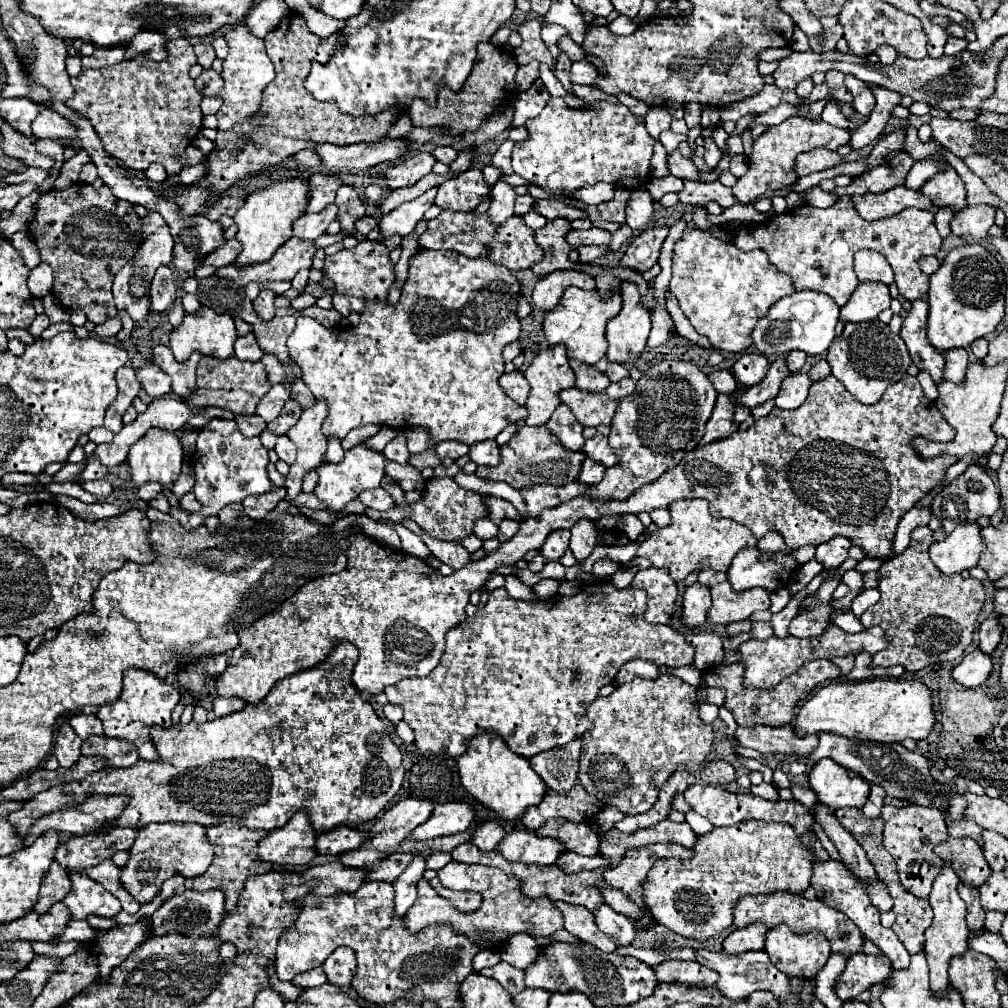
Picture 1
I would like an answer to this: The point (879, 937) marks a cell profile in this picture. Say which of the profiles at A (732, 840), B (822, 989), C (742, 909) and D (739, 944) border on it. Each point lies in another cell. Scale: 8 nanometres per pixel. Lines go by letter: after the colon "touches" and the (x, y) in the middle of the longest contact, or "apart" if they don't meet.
A: touches (812, 869)
B: apart
C: touches (845, 914)
D: apart

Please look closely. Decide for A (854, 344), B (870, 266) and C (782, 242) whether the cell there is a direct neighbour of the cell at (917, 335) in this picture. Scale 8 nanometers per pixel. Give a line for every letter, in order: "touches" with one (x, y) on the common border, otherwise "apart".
A: touches (906, 348)
B: apart
C: touches (920, 299)

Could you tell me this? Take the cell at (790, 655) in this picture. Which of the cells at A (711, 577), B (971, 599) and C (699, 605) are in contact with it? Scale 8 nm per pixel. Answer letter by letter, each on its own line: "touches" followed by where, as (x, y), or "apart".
A: apart
B: touches (886, 637)
C: apart

